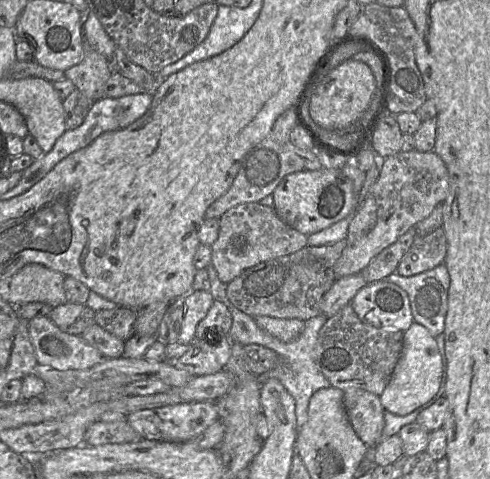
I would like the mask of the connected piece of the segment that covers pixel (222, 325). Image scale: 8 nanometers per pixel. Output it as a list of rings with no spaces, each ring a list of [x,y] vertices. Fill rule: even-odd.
[[[213,300],[206,316],[198,323],[195,339],[205,340],[214,345],[223,335],[227,335],[232,326],[232,315],[228,308],[220,301]],[[218,336],[216,341],[214,338]]]

